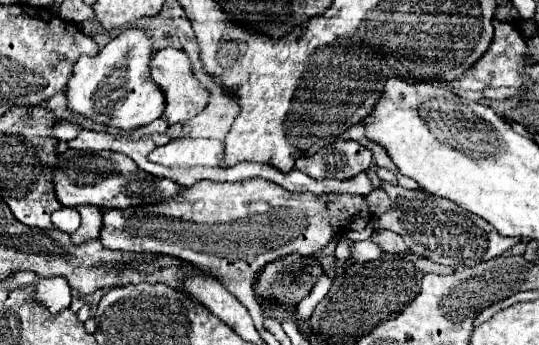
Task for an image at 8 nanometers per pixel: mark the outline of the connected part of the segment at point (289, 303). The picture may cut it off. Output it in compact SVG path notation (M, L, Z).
M292 253L292 255L278 257L276 261L266 263L262 267L262 271L258 271L256 281L254 281L252 287L254 287L254 293L256 293L258 299L268 299L276 307L282 307L288 315L292 315L292 311L296 311L296 305L312 293L312 289L314 289L314 285L320 279L322 273L324 273L324 265L318 257Z

